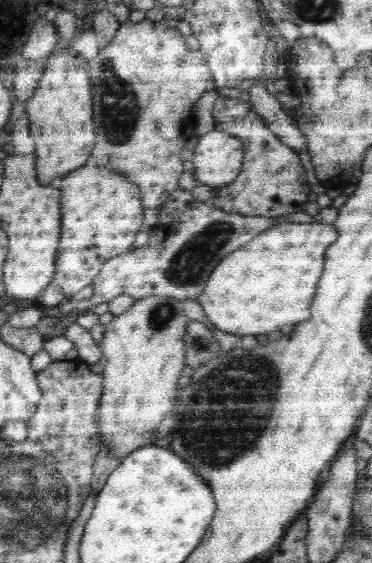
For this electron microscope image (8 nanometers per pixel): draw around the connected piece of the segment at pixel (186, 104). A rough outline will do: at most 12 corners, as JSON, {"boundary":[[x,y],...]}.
{"boundary":[[120,25],[84,64],[87,166],[136,184],[144,210],[179,187],[183,124],[215,90],[176,28]]}

